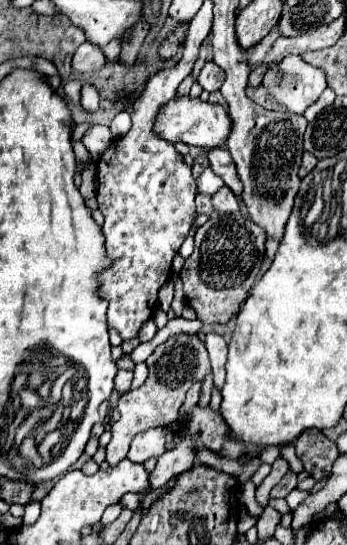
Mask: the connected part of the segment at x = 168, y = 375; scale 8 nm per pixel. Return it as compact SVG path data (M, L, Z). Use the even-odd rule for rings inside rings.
M197 334L171 336L165 344L161 344L147 358L147 366L149 366L149 378L145 380L145 384L119 398L119 404L117 404L119 416L111 424L113 438L107 446L107 464L109 466L119 464L127 456L129 444L139 432L145 432L145 430L157 428L157 426L165 426L165 424L171 424L173 420L177 420L179 408L181 408L191 384L195 380L203 380L205 374L211 370L205 344L199 340Z

